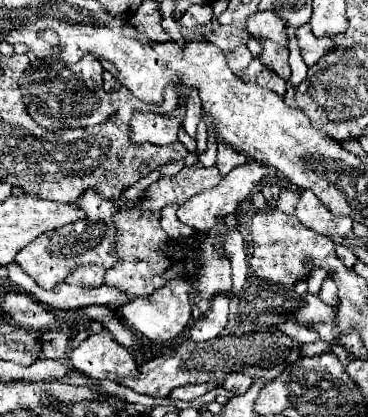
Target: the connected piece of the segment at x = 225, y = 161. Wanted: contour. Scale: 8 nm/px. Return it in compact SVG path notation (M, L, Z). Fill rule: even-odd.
M224 142L218 144L218 160L216 160L216 166L218 166L218 170L220 170L222 176L228 174L232 168L244 164L244 162L246 162L246 156L238 154L232 146L228 146Z

